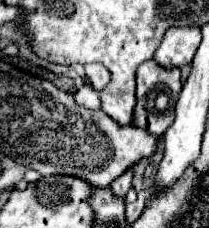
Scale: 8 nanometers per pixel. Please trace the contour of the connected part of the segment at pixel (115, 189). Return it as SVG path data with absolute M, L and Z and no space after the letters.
M133 169L125 171L119 179L115 179L115 181L111 183L111 193L113 193L113 195L117 195L119 199L125 199L127 191L131 189L131 179L133 179Z

